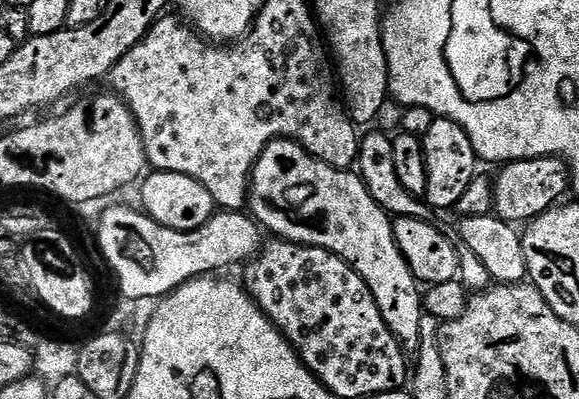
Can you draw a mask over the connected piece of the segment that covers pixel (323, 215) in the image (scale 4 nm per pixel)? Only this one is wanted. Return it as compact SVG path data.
M271 141L252 168L248 201L251 216L267 232L269 229L277 238L296 245L313 245L342 258L363 279L366 287L370 287L378 303L378 311L382 311L382 319L386 319L386 327L400 340L400 348L405 351L418 349L419 328L426 313L422 289L394 239L393 218L371 197L359 172L335 169L325 161L319 161L313 153L307 153L296 141Z

